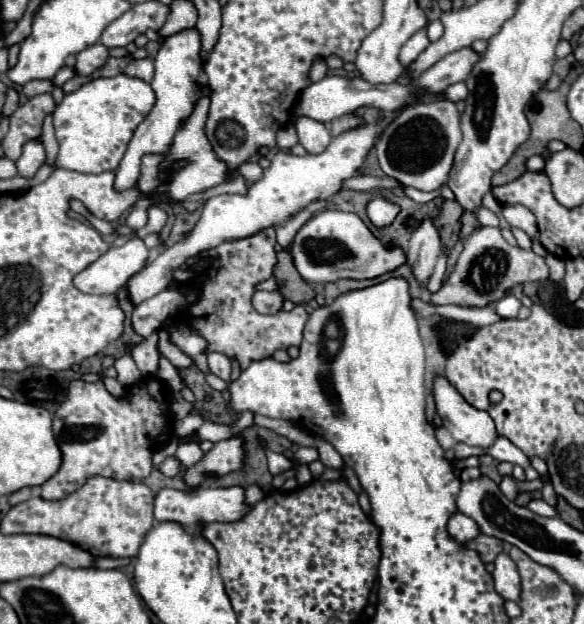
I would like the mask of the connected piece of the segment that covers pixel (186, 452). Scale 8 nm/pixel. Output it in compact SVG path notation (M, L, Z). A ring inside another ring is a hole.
M185 442L185 444L181 444L181 446L177 448L175 458L187 468L187 466L193 466L195 462L199 462L199 460L203 458L203 452L201 452L199 444L195 444L195 442Z

